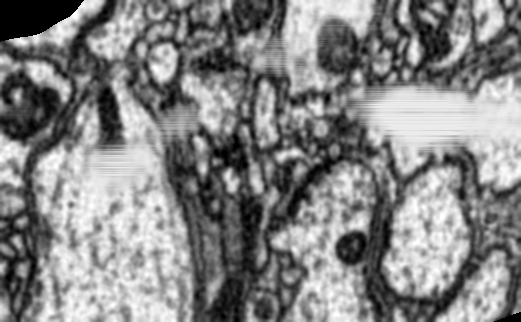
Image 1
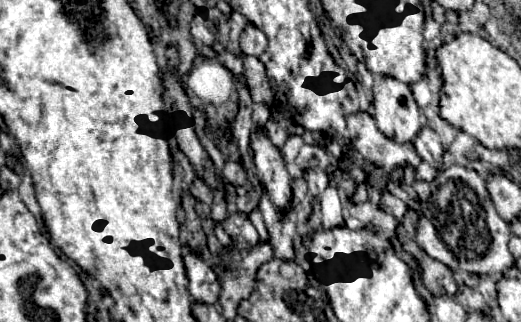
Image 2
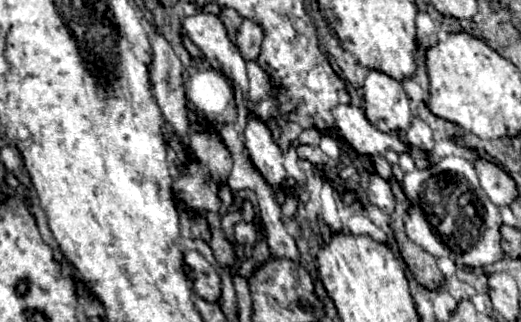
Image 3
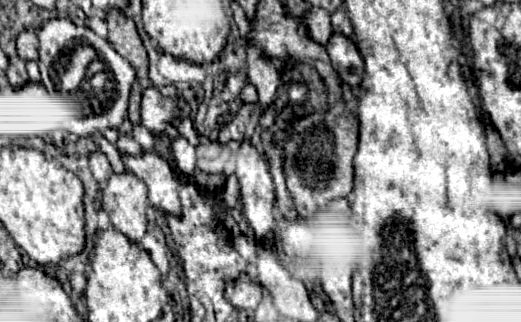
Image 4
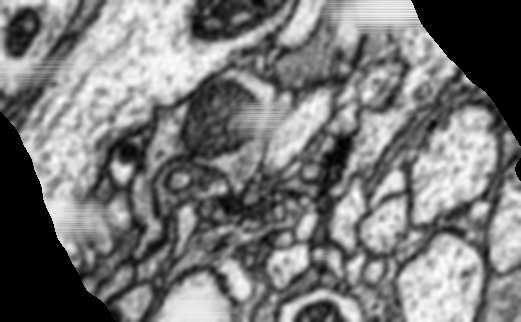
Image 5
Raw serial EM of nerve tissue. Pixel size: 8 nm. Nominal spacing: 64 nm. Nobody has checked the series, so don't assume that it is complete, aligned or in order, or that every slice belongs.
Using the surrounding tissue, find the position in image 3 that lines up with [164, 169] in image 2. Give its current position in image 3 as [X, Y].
[165, 172]

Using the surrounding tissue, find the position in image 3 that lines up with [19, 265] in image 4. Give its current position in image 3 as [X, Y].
[479, 21]

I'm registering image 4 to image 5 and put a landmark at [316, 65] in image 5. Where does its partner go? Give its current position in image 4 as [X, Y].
[297, 266]

